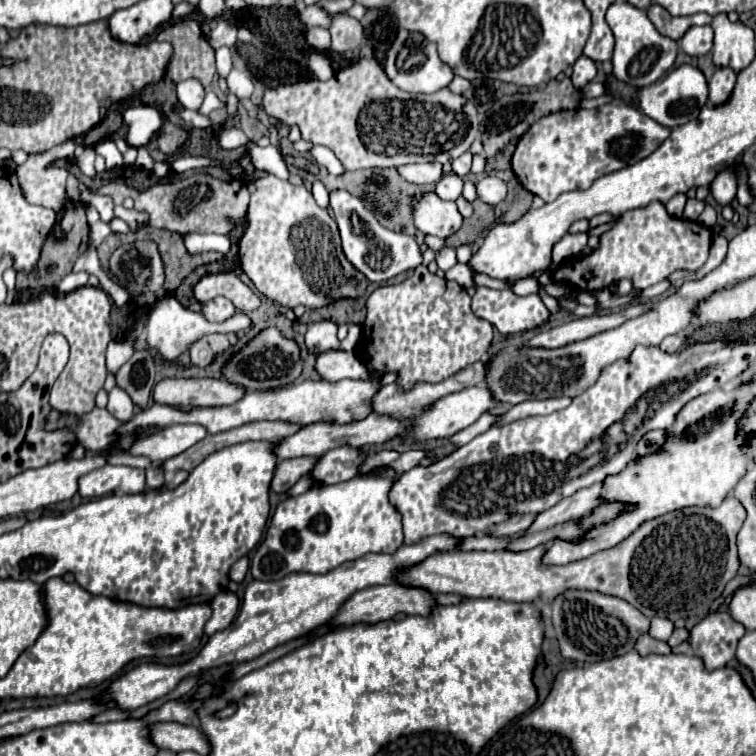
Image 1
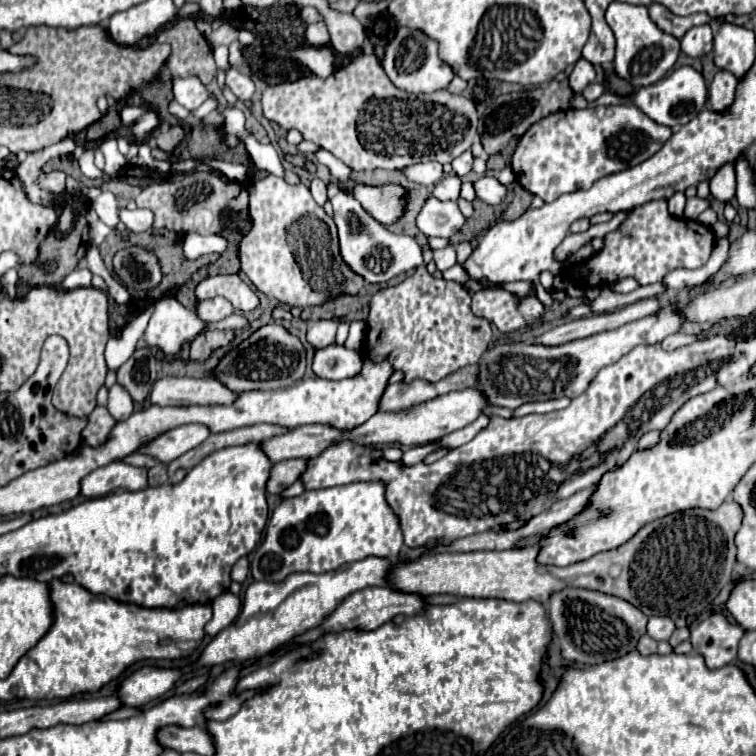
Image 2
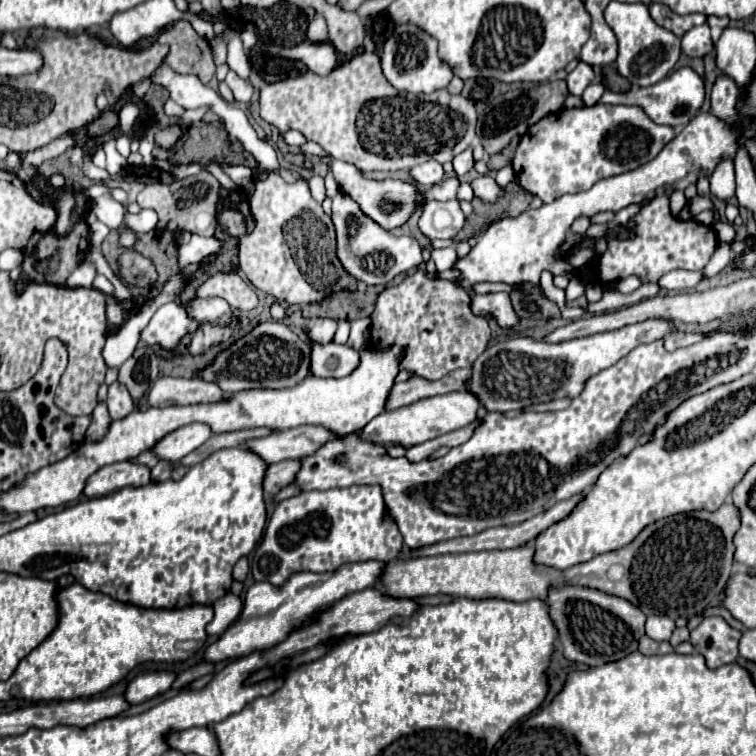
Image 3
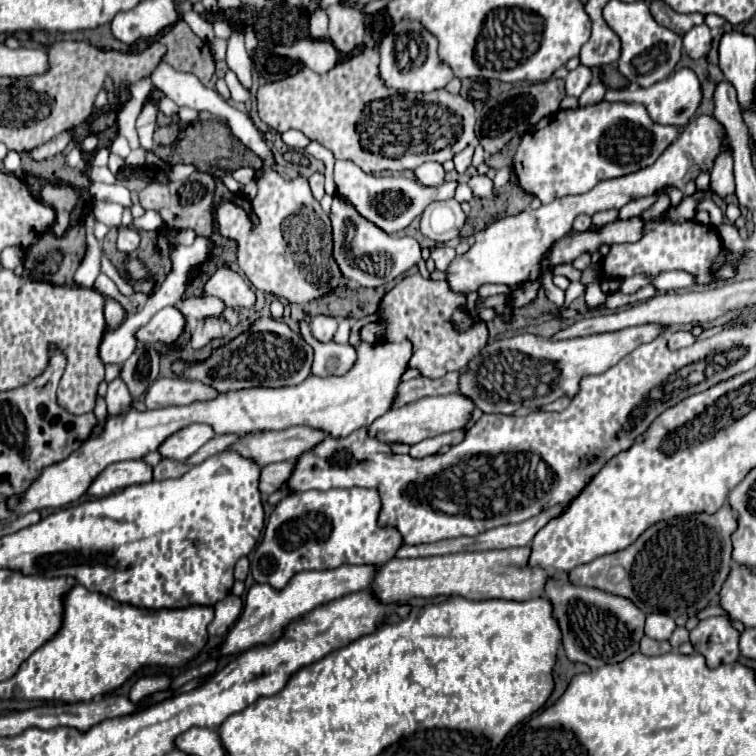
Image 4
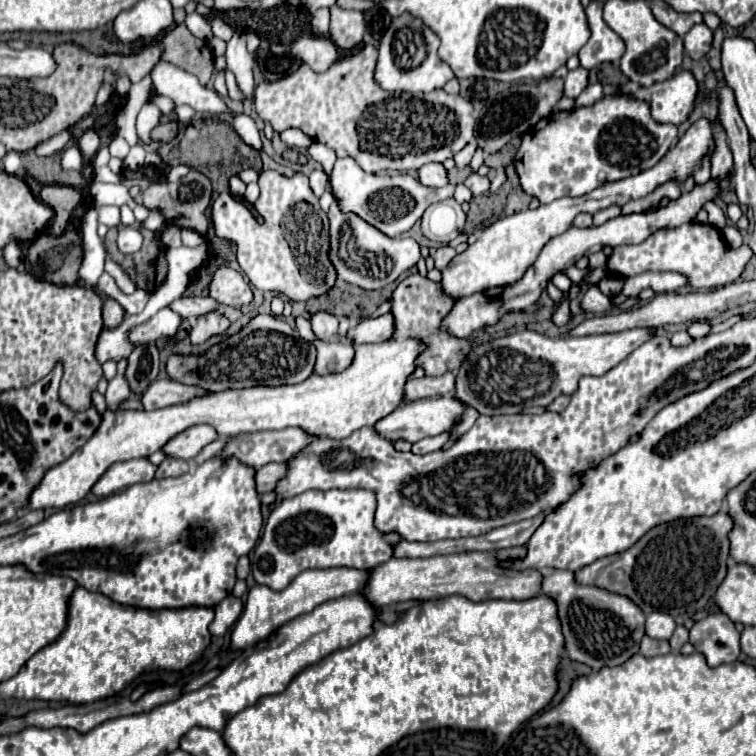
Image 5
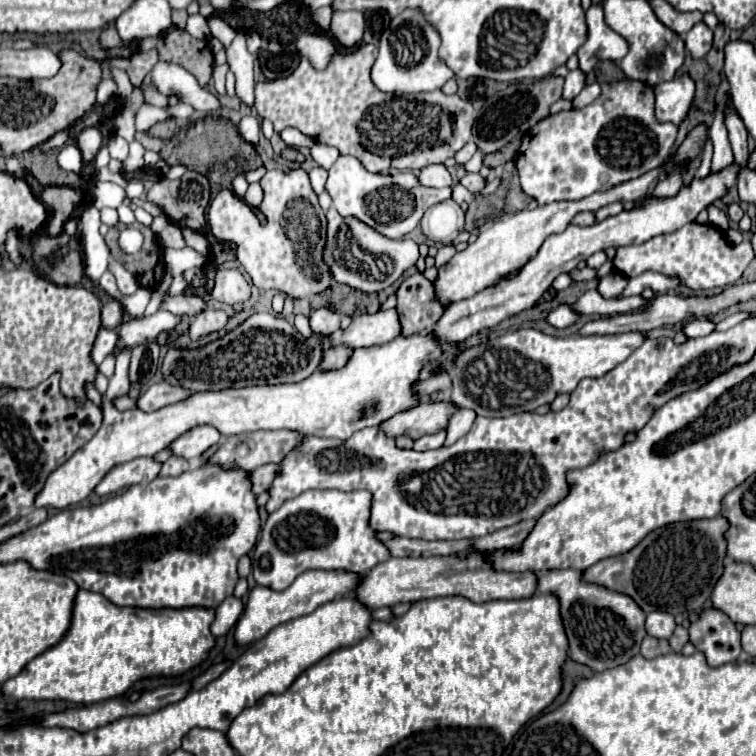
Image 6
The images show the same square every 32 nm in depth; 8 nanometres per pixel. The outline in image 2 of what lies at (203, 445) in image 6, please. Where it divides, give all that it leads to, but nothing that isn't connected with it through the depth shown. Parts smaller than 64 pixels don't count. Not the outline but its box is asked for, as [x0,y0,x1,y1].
[144,424,210,462]

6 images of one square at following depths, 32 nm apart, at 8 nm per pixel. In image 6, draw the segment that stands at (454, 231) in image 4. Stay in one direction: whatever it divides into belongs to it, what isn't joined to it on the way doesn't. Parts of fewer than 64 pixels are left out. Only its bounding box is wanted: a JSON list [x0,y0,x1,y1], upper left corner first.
[420,198,464,244]

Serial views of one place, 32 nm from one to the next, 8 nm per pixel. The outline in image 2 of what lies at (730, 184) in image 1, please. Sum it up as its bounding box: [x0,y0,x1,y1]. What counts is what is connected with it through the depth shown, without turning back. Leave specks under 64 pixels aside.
[710,162,736,202]

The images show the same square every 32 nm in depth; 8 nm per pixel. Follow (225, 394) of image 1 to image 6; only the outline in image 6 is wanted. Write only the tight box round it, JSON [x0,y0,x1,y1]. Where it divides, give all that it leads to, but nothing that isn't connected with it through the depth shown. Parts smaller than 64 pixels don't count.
[136,382,188,412]

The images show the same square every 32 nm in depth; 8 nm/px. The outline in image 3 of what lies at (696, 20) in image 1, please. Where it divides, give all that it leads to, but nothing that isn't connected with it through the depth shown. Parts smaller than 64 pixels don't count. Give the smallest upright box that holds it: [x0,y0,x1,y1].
[650,2,706,36]

